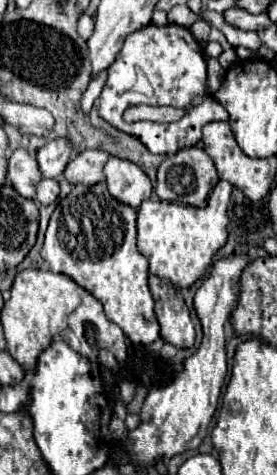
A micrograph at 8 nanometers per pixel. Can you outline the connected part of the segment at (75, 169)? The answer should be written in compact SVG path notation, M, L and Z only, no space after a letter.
M99 148L83 150L81 154L73 156L73 160L67 164L63 176L71 184L83 182L87 186L93 186L93 184L105 180L103 166L107 160L109 160L109 152L105 152L105 150L99 150Z

